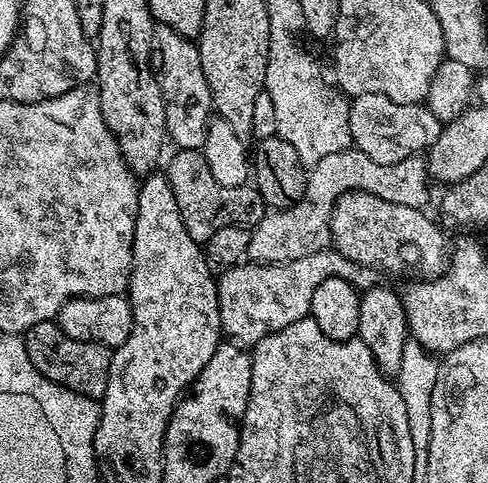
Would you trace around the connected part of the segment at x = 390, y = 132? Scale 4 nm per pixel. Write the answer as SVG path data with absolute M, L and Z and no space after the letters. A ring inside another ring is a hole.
M359 94L352 97L349 105L349 125L353 147L375 162L394 164L403 162L403 158L428 153L439 138L443 121L435 118L424 103L400 104L383 94Z

